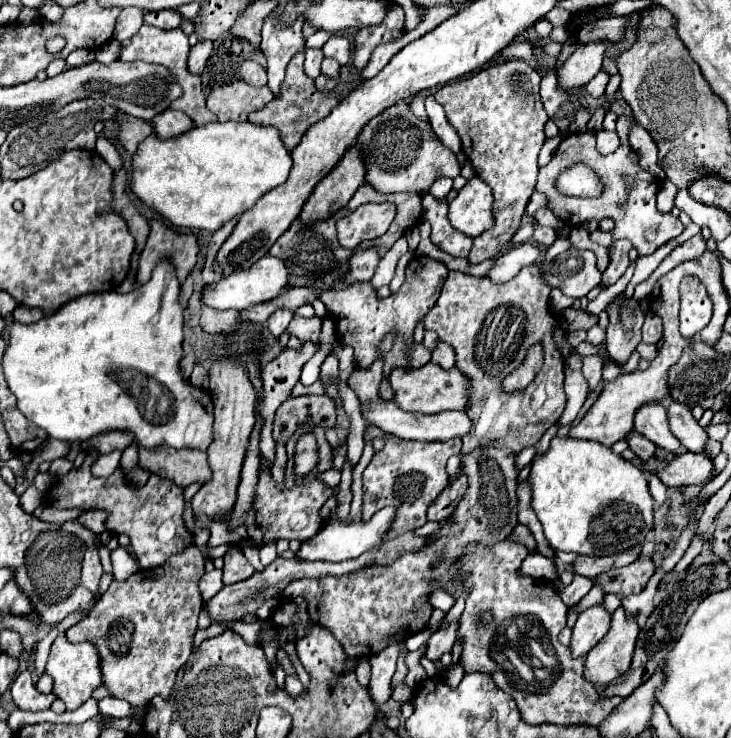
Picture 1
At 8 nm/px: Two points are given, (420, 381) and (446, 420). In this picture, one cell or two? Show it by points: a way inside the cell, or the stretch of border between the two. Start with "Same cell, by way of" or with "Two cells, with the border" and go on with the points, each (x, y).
Two cells, with the border (392, 400), (399, 406), (399, 409), (402, 409), (404, 412), (407, 413), (434, 415), (435, 413), (441, 413), (441, 411), (448, 410), (465, 411)

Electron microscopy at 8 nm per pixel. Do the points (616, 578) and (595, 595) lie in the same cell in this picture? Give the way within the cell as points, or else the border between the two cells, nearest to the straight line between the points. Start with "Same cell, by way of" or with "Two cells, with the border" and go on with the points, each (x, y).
Two cells, with the border (595, 581), (601, 585), (602, 590), (605, 594)

